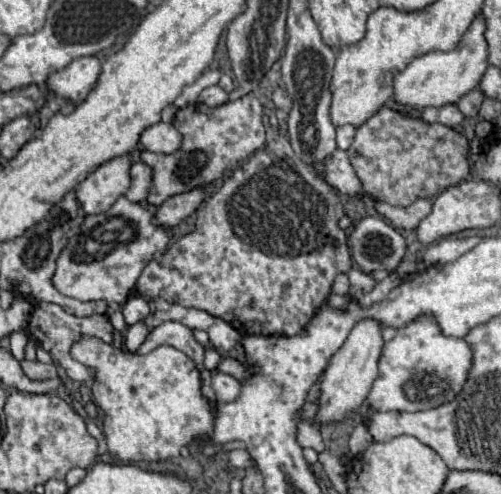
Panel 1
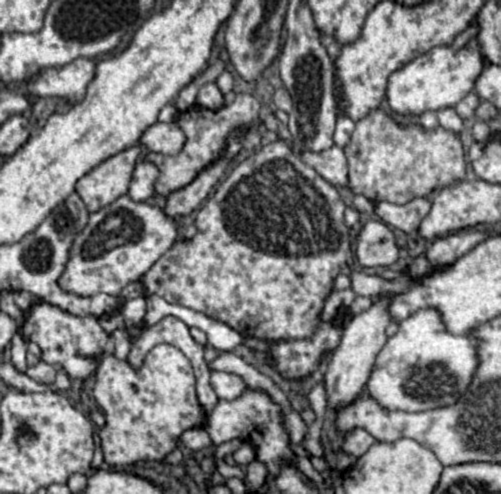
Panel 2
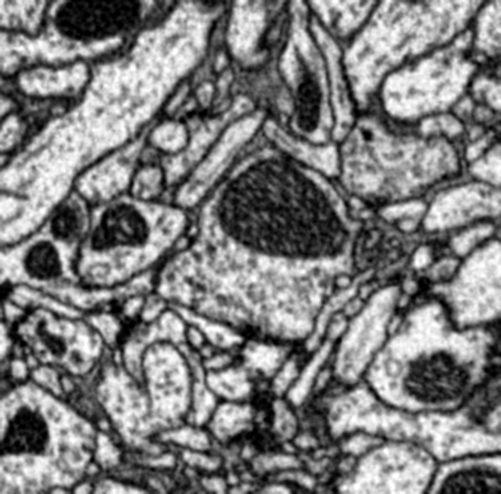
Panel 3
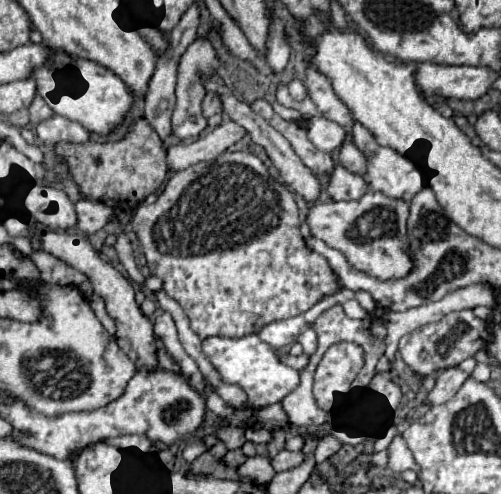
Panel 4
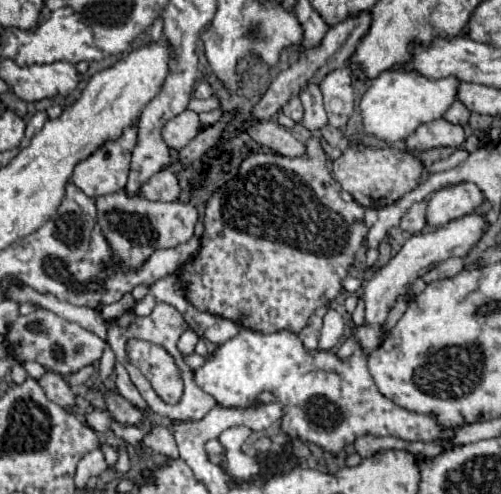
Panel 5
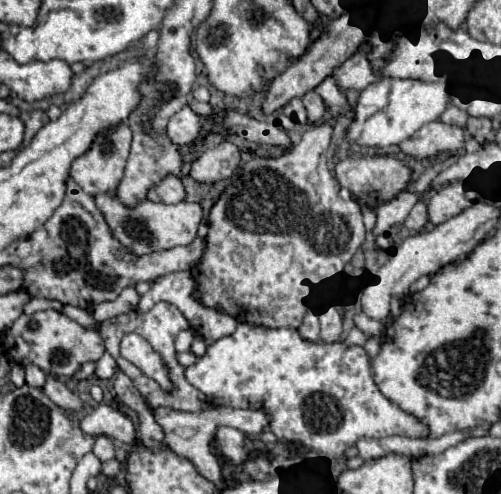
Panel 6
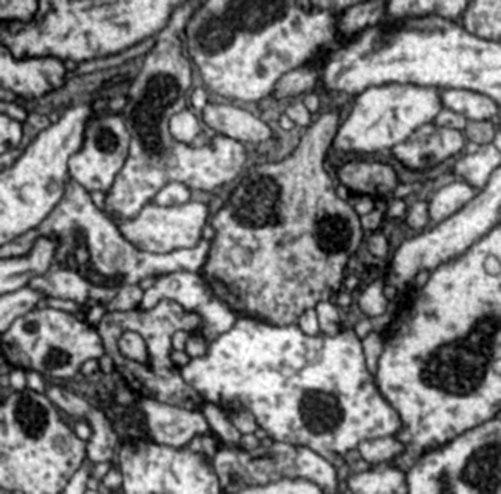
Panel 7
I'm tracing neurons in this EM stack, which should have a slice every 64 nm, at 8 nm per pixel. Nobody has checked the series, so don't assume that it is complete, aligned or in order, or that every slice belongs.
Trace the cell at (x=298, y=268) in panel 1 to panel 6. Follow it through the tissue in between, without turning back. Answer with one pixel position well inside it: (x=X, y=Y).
(x=278, y=240)

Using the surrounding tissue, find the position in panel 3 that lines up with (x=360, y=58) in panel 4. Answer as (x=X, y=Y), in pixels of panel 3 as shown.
(x=140, y=58)

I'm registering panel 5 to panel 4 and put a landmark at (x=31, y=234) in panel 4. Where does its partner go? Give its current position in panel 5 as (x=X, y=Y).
(x=469, y=234)

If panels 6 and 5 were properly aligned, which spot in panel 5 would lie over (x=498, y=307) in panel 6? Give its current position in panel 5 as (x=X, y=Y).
(x=498, y=307)

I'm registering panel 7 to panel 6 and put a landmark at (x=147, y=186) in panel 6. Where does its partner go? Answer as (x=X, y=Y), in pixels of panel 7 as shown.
(x=147, y=186)

